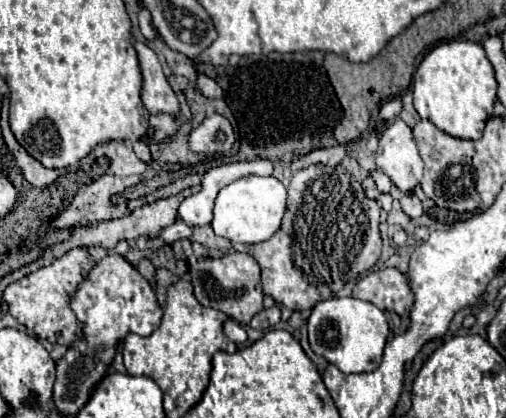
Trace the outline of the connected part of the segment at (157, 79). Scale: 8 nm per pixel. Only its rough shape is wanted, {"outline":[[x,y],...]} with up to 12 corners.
{"outline":[[134,44],[142,70],[142,102],[150,114],[178,114],[156,54]]}

